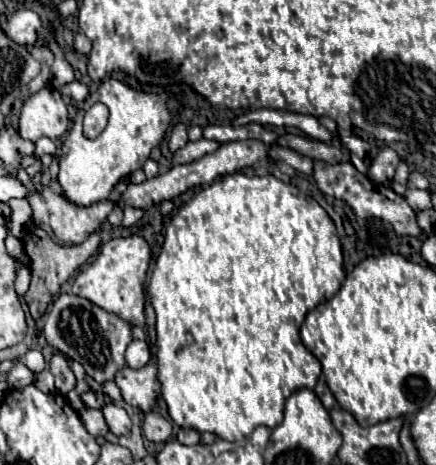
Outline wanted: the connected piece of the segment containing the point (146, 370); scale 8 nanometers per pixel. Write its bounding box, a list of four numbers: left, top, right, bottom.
[115,354,161,412]

